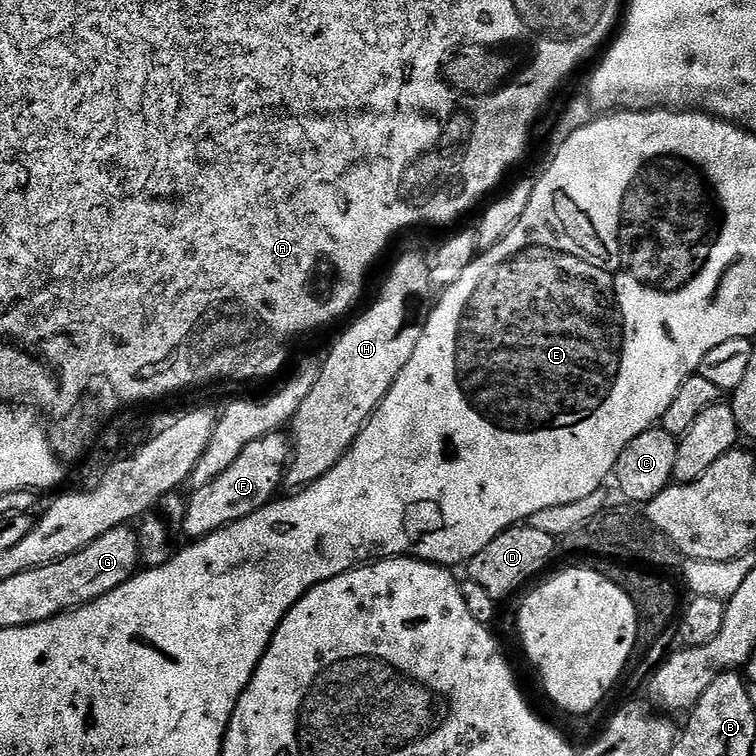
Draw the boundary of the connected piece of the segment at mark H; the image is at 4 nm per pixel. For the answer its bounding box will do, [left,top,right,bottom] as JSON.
[286,252,434,490]

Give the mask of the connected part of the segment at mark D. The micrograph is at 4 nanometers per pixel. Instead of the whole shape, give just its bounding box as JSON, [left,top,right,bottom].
[466,523,558,602]

